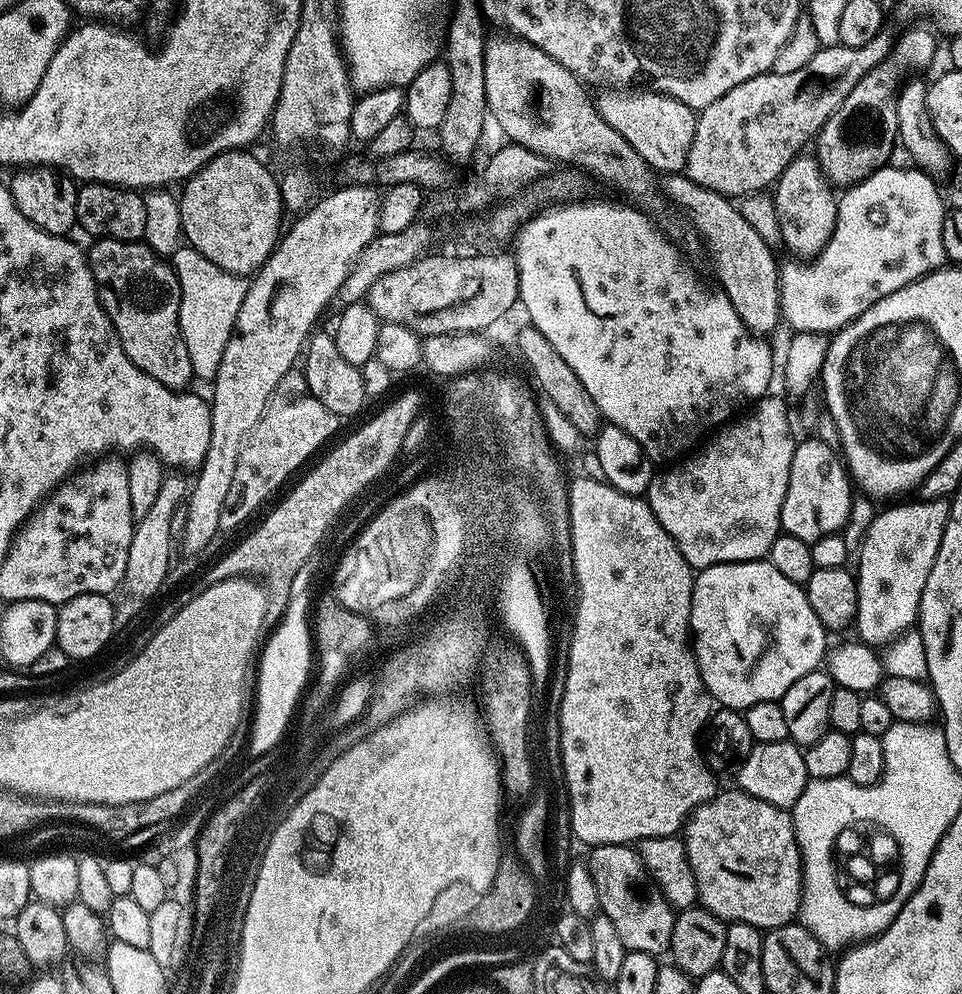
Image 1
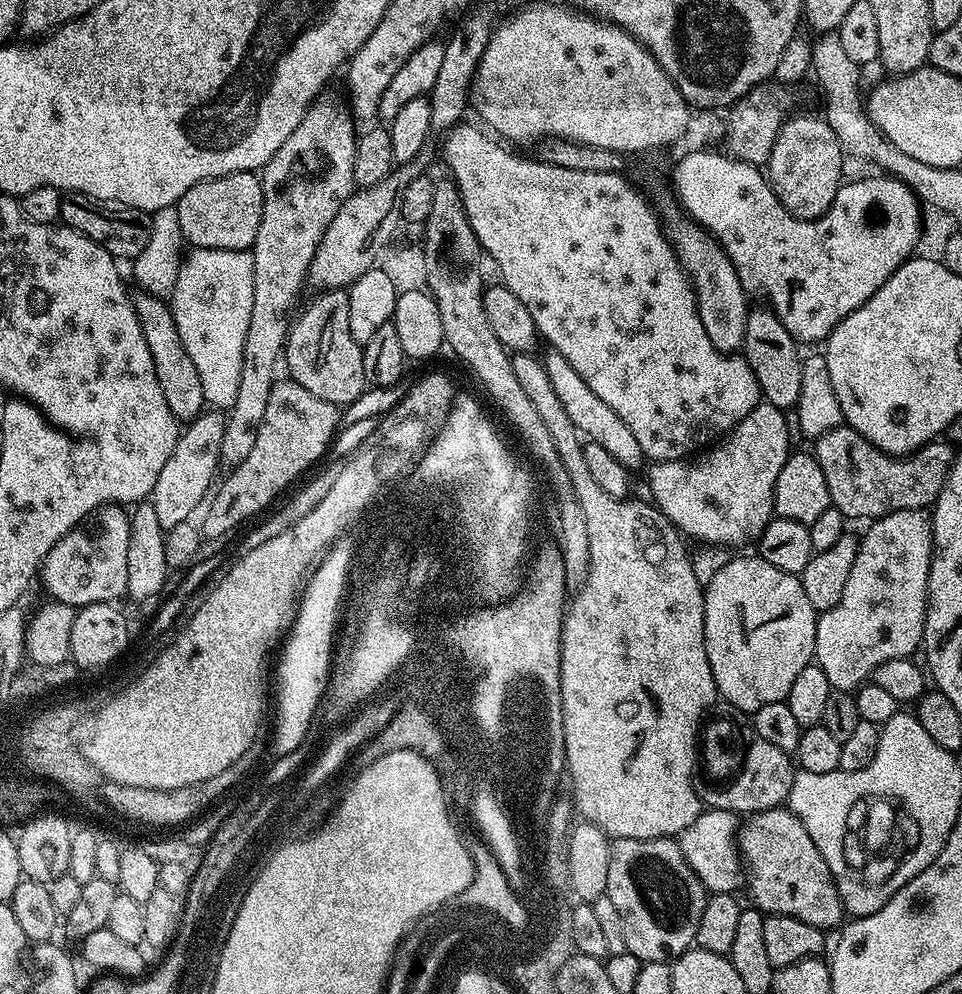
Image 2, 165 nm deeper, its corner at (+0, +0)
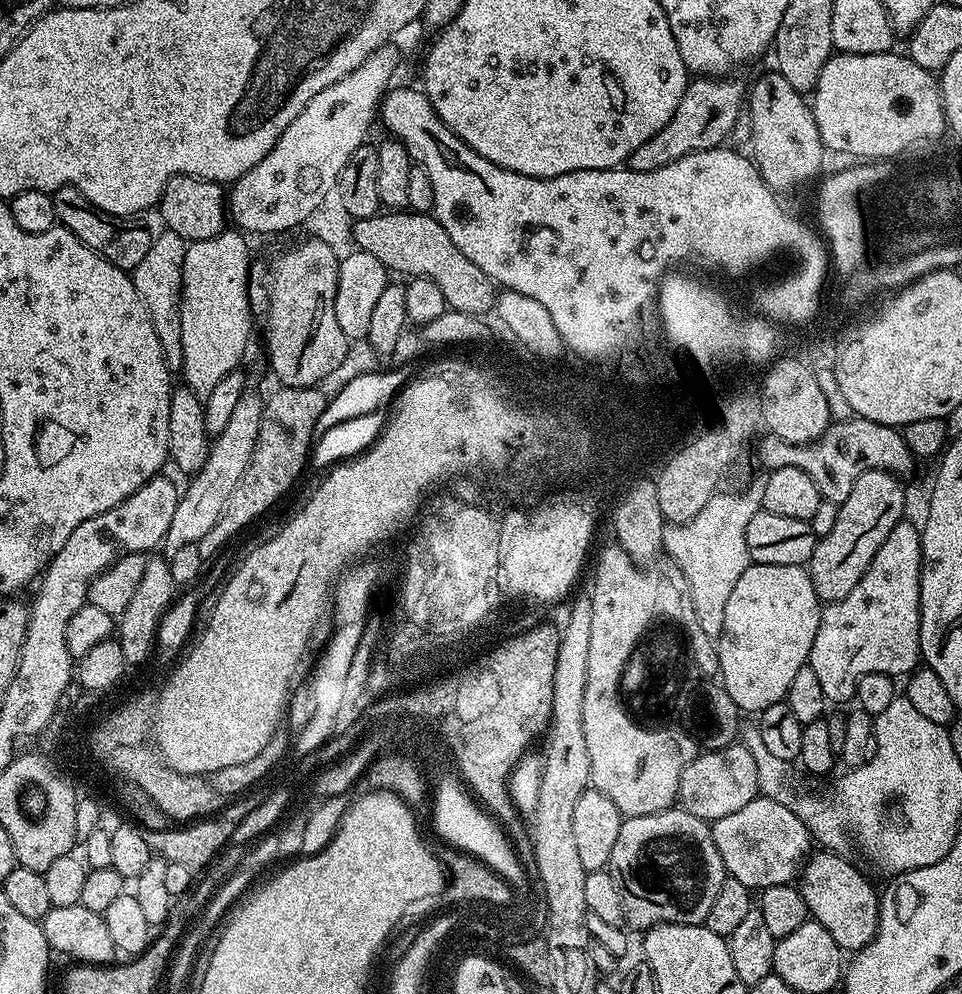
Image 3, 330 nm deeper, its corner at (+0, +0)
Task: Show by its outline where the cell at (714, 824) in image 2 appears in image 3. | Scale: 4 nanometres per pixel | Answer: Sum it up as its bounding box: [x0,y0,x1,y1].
[711,794,814,890]

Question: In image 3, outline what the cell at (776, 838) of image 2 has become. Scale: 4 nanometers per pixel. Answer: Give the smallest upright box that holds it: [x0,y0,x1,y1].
[798,850,880,954]

